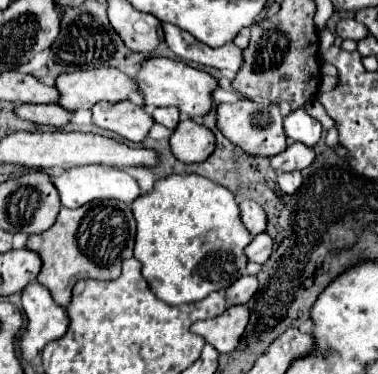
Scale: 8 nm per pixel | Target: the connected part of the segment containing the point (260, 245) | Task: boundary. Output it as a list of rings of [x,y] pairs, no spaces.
[[[263,232],[263,234],[257,234],[253,238],[253,242],[245,250],[245,254],[247,254],[247,258],[251,262],[265,264],[269,260],[269,256],[271,256],[271,250],[273,250],[273,240],[271,240],[271,236],[267,232]]]

